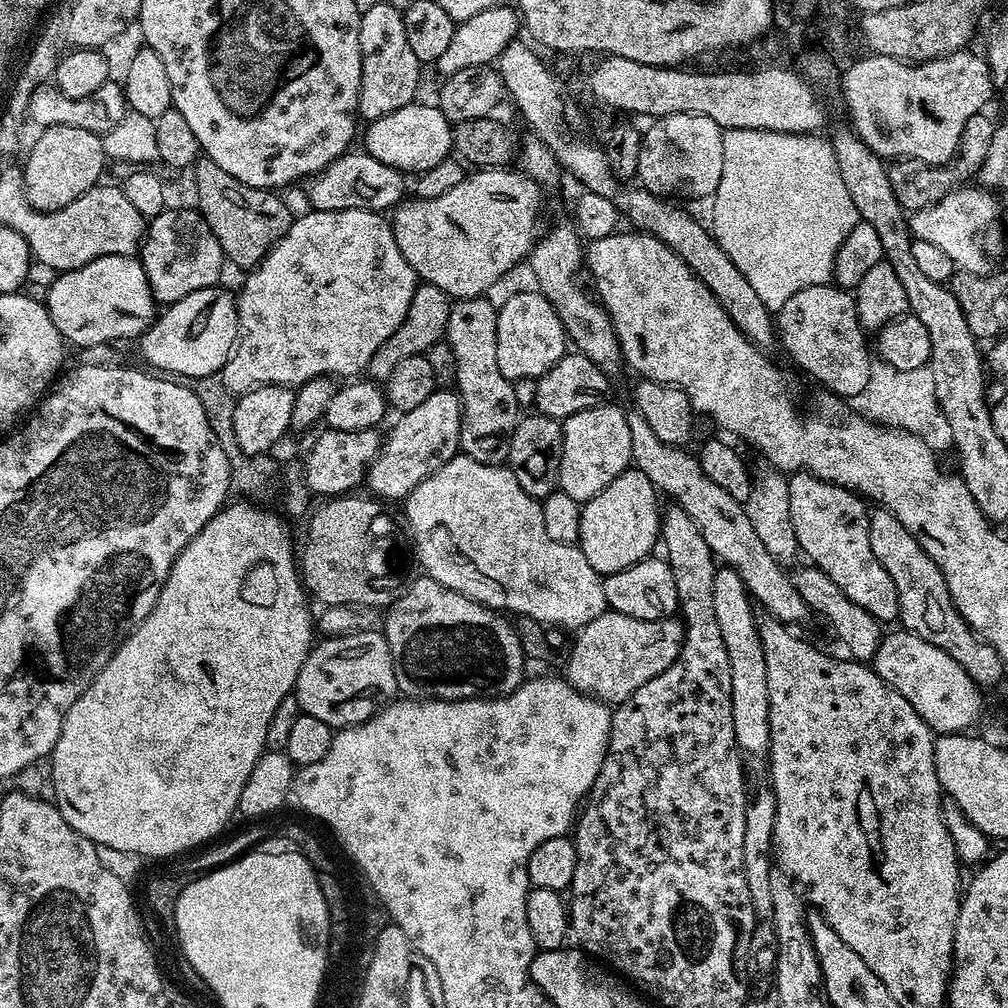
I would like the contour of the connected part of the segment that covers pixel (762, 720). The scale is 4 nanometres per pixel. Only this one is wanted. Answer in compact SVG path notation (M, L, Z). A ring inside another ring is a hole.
M717 567L714 614L718 617L718 630L722 630L722 642L726 642L726 654L730 658L730 702L736 747L747 759L749 756L752 760L764 762L770 750L770 694L766 690L766 654L756 629L753 607L753 597L744 587L744 580L736 569Z

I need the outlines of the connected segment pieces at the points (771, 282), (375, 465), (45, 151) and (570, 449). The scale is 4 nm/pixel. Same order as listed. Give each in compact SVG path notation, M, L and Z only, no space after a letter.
M729 128L724 133L722 180L718 182L716 195L710 200L710 205L712 204L710 231L712 237L718 241L722 250L730 258L730 262L734 262L734 266L738 266L738 270L742 270L742 278L746 278L746 282L750 282L750 287L758 294L758 298L762 298L762 306L766 306L773 314L779 313L780 308L786 306L786 302L790 302L790 298L794 298L794 294L798 294L798 290L806 290L806 286L818 286L832 280L834 258L838 246L842 246L846 234L850 234L850 230L854 230L854 226L861 223L858 210L854 210L854 202L850 199L850 193L847 192L846 185L842 183L842 174L838 174L838 162L834 158L832 141L825 137L823 140L822 137L823 135L820 134L759 132L758 130L742 130L741 128Z
M455 391L432 392L399 419L388 436L386 432L380 452L368 465L366 473L366 484L372 487L371 495L381 501L403 501L435 468L441 468L451 456L460 452L460 397Z
M50 125L40 132L41 136L32 144L32 149L28 152L28 157L22 163L24 192L31 208L38 208L45 212L53 212L59 208L64 208L74 198L78 198L86 190L95 188L101 183L100 174L104 170L106 157L103 150L102 139L97 133L90 130L79 129L68 125Z
M601 402L593 408L578 410L578 414L570 414L562 421L564 429L558 488L581 502L594 498L594 494L602 491L632 464L630 426L625 409L608 403Z

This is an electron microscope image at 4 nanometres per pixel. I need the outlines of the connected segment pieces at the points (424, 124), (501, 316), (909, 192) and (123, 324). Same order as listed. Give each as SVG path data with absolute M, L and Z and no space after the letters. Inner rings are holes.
M413 102L371 121L364 132L363 151L369 152L378 162L394 166L405 174L419 174L438 166L453 151L452 124L435 103Z
M539 290L516 292L499 305L496 314L496 354L498 370L510 381L539 378L554 362L564 357L564 327L552 304Z
M984 112L974 114L974 118L970 118L962 130L960 147L954 159L943 166L924 164L920 160L893 159L887 165L888 177L890 178L890 186L894 186L894 198L898 198L905 213L911 214L924 207L929 207L940 199L946 198L948 192L971 181L983 165L995 128L996 124L988 117L988 114Z
M135 255L99 256L83 264L81 268L71 268L55 277L56 281L48 288L46 307L54 326L58 326L60 335L69 345L76 348L94 346L98 343L111 344L137 337L158 315L158 302L152 296L150 282L145 276L145 270Z

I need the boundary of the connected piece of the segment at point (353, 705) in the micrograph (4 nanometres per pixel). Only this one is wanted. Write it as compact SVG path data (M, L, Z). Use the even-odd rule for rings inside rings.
M353 630L313 643L298 670L294 695L303 715L319 718L334 730L360 724L397 695L394 662L383 631Z

